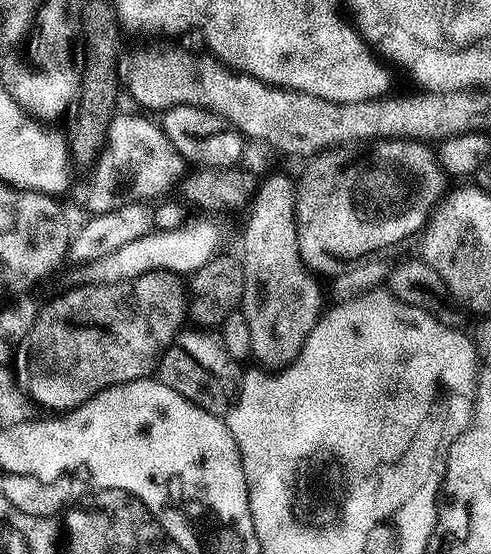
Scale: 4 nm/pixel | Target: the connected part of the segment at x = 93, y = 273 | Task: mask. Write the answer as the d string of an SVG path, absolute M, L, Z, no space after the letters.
M208 222L190 224L175 228L174 231L161 232L153 230L134 242L118 246L103 260L89 260L83 265L78 278L80 284L106 284L121 278L133 280L147 272L178 272L195 274L199 268L206 266L217 255L220 244L220 232Z

